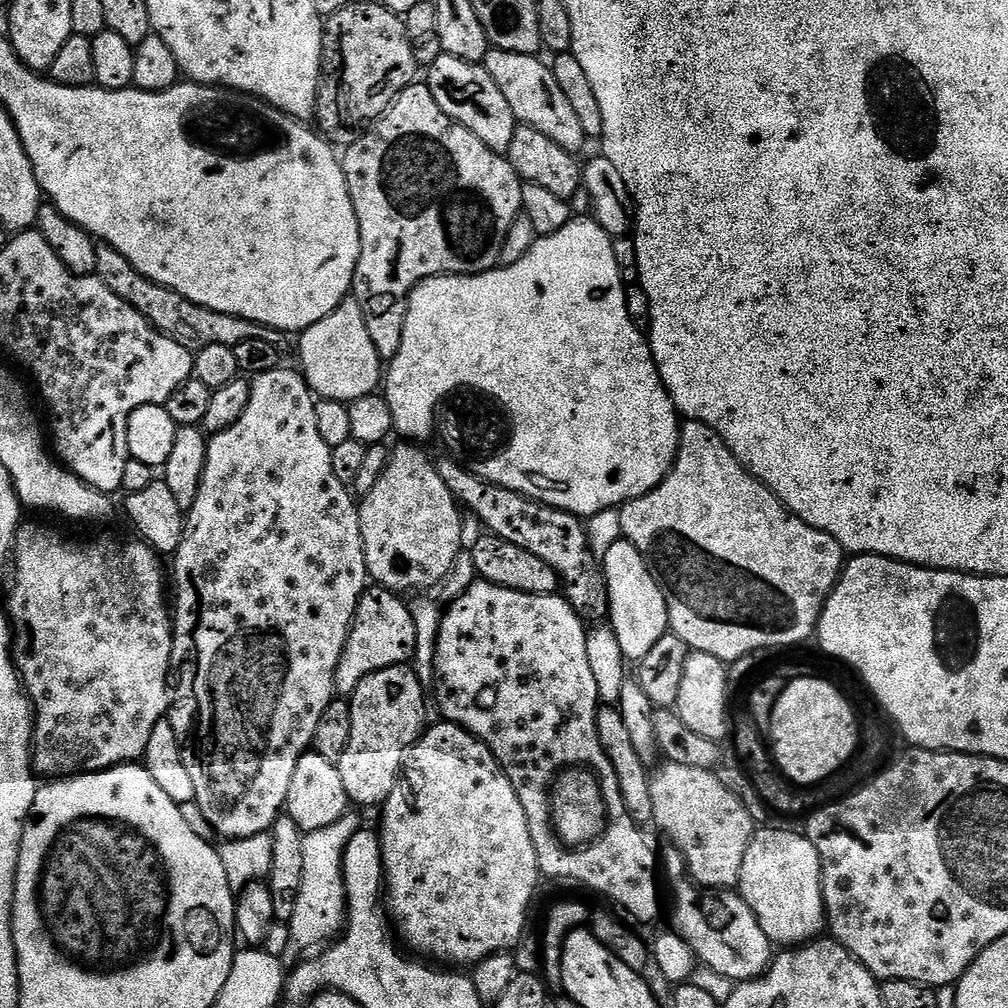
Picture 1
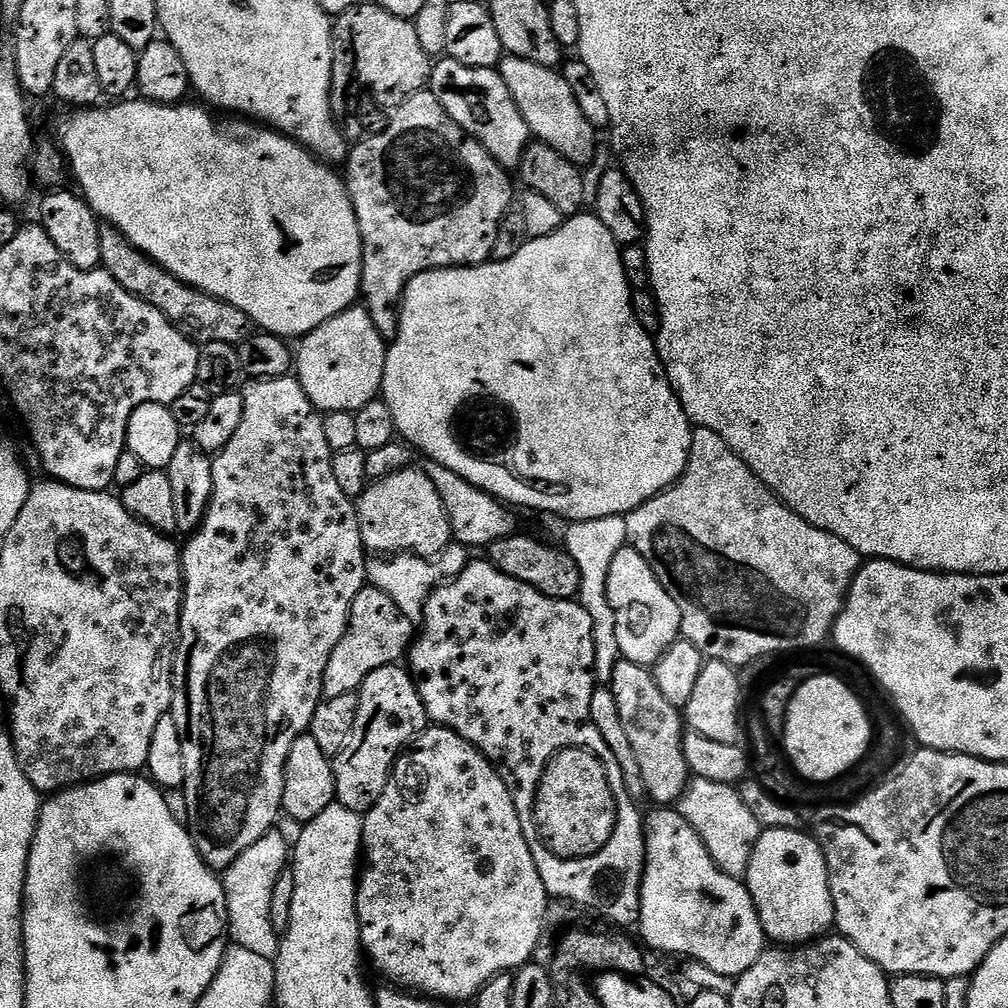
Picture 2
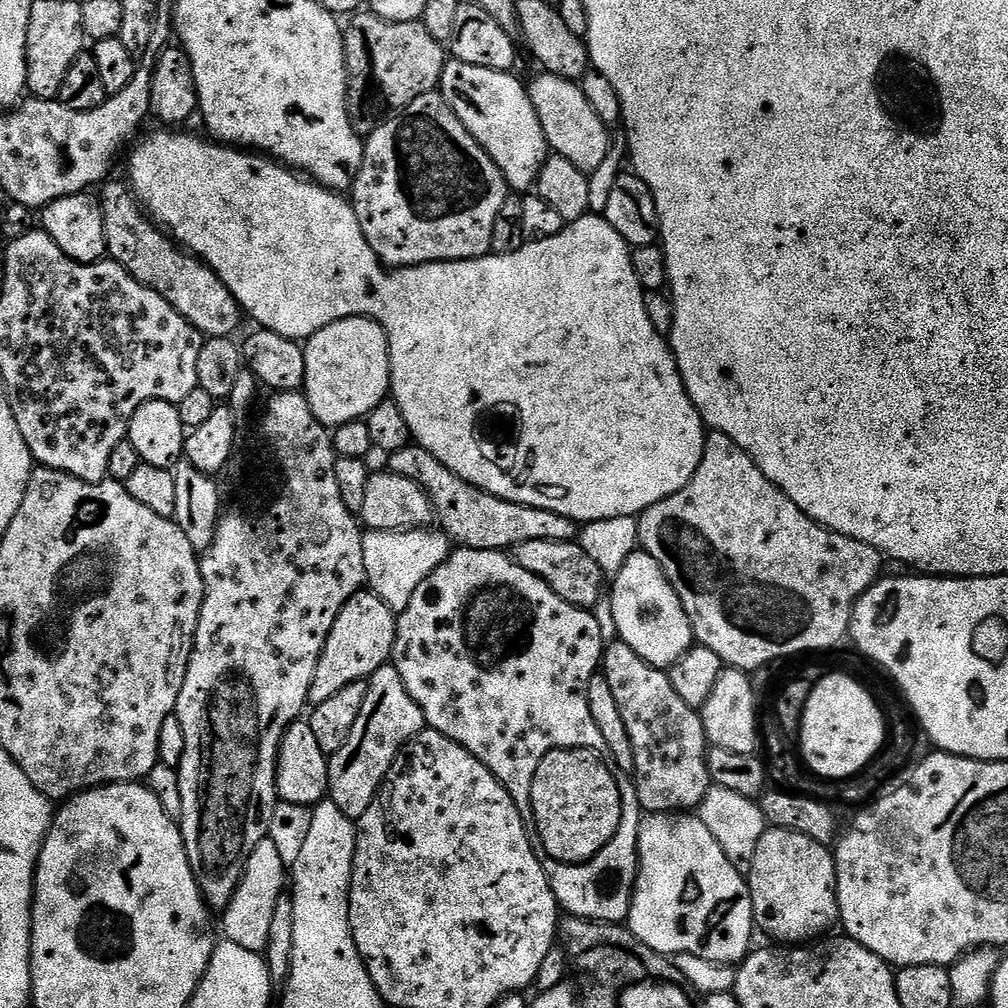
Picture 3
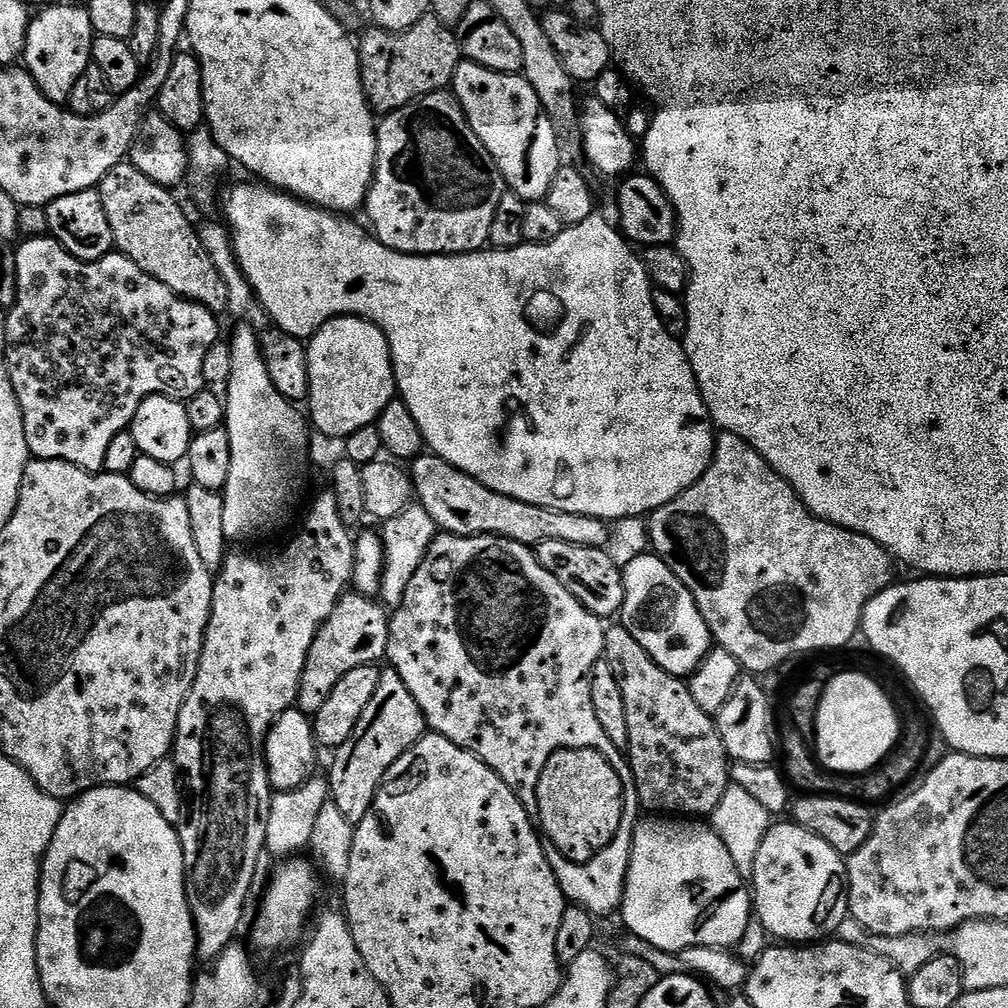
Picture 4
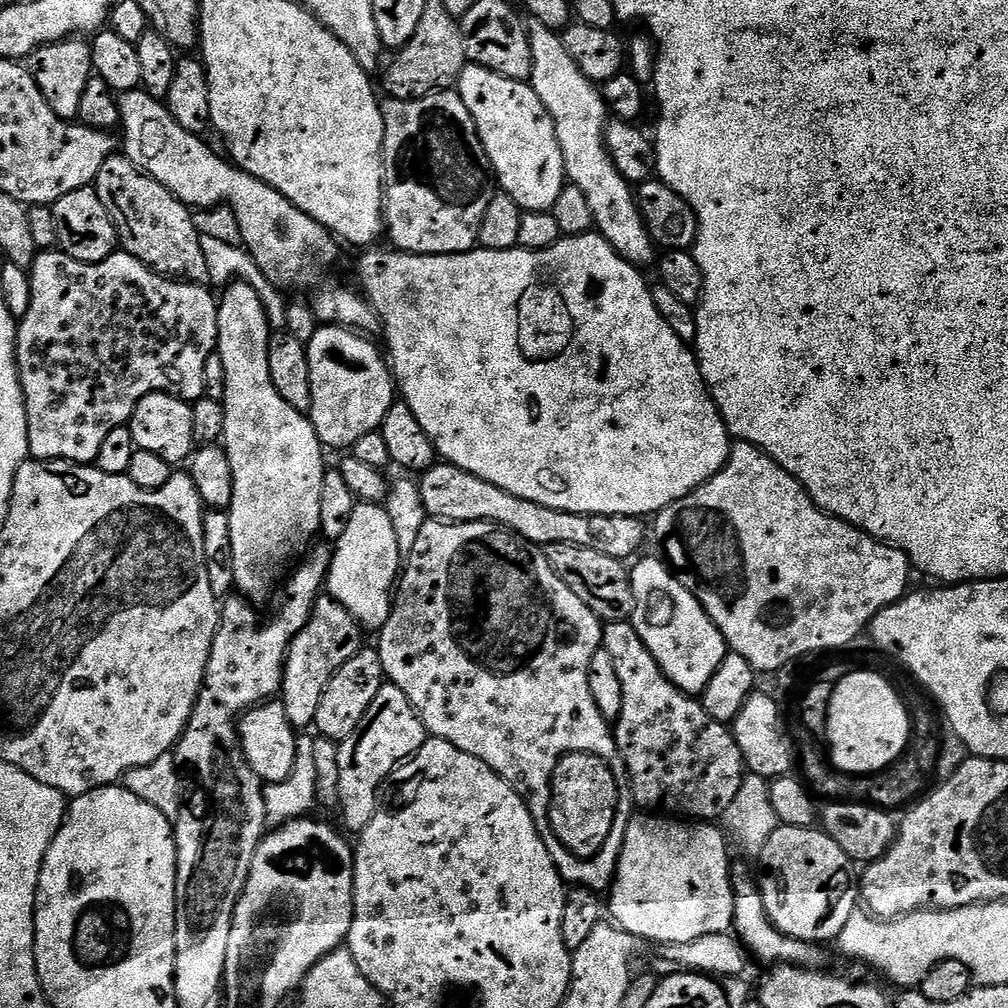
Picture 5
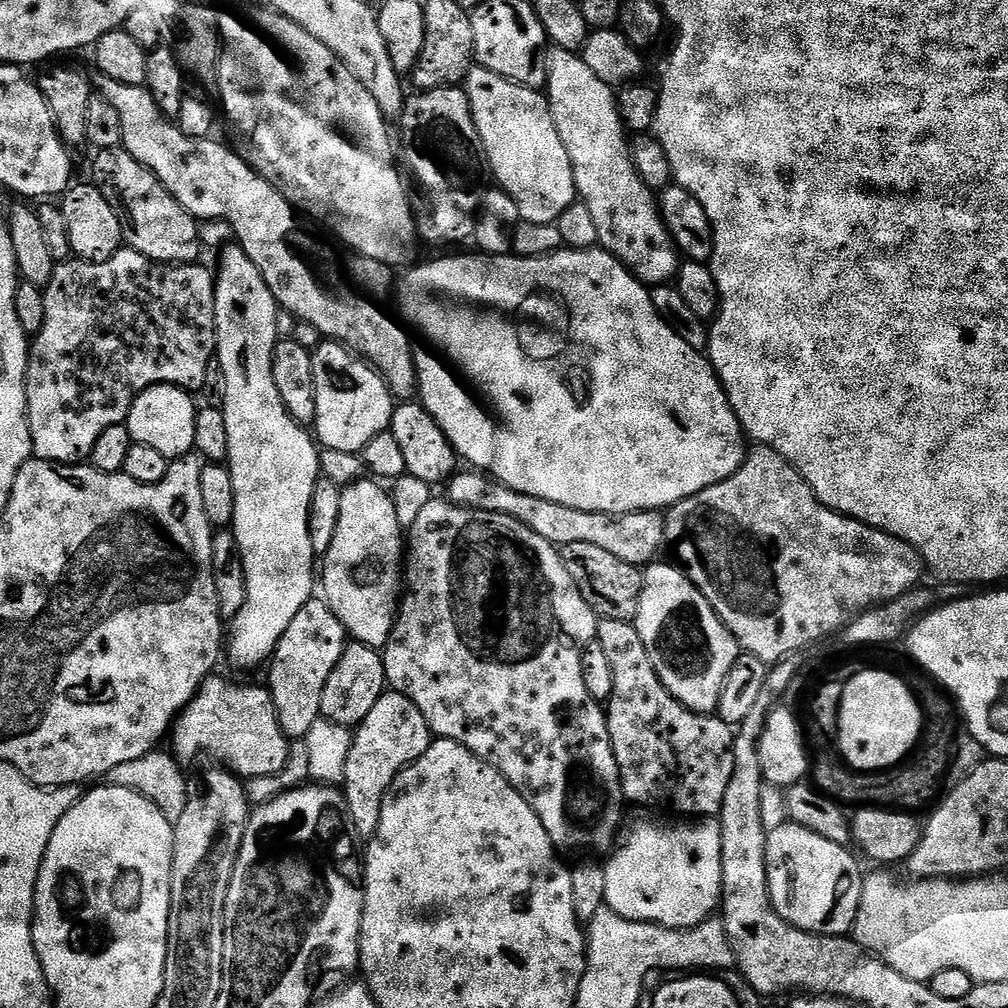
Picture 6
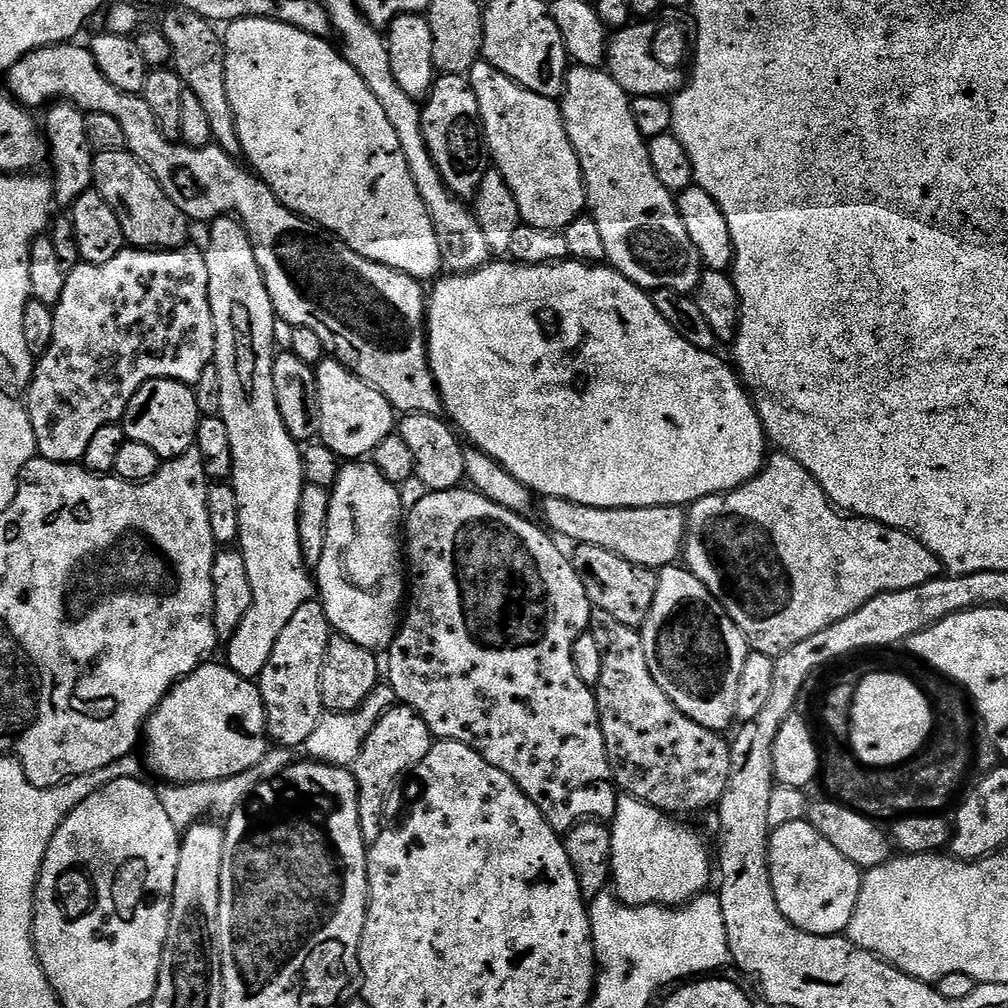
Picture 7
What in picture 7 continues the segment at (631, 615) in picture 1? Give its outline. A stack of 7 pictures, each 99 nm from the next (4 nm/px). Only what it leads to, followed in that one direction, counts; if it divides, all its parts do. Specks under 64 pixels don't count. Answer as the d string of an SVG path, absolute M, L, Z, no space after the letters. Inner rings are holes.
M669 566L659 569L656 578L656 597L654 598L652 614L646 628L647 631L650 630L656 635L656 648L654 644L654 655L651 657L654 682L658 682L658 686L662 686L664 693L672 699L674 706L678 706L678 710L682 710L682 714L686 714L686 718L698 722L698 726L706 726L706 730L710 730L711 732L727 733L727 728L730 727L731 724L734 724L736 720L738 682L742 678L742 666L746 666L746 658L750 651L750 645L747 638L742 634L742 630L738 630L736 623L734 623L733 620L728 617L728 613L724 611L724 607L720 604L720 599L718 599L693 572L689 572L687 567Z

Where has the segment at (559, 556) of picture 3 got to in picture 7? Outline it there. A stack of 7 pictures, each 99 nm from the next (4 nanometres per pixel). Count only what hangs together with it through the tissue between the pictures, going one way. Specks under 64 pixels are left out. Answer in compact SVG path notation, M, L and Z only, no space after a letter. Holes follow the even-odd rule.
M577 544L571 549L570 559L578 578L582 578L582 586L590 598L593 609L618 618L626 626L640 630L647 625L656 597L657 573L650 568L643 568L634 562L626 562L626 558L618 558L618 554L610 554L610 550L602 550L602 546Z

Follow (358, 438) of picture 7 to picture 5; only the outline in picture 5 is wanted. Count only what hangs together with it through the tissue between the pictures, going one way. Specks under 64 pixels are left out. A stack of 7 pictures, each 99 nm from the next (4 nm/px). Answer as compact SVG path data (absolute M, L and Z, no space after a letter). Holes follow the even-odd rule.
M320 326L306 342L312 395L310 419L325 449L351 449L362 434L379 429L386 410L394 403L394 377L389 361L368 340L371 339L367 335L350 328Z

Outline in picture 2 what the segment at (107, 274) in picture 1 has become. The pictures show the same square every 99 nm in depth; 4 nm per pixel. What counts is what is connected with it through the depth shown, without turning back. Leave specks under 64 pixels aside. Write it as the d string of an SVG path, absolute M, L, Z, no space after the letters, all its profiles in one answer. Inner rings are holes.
M104 226L100 229L102 238L102 258L104 271L108 272L130 294L150 302L154 310L162 310L166 318L181 334L190 338L199 346L210 342L226 342L239 346L248 336L253 335L252 319L242 310L222 302L189 284L182 283L174 274L170 274L162 266L158 266L146 254L142 254L122 235L118 229Z

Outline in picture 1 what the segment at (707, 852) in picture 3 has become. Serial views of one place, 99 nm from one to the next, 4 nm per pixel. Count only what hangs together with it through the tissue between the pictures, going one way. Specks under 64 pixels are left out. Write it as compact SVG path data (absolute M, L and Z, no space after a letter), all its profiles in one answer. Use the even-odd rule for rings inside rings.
M672 846L669 852L662 856L662 868L668 871L668 876L676 880L672 884L672 924L676 935L680 936L690 946L697 961L703 967L718 970L718 974L726 974L734 982L755 980L757 976L763 976L768 971L769 965L774 959L774 945L766 938L762 926L758 926L758 918L750 910L744 897L736 890L702 890L700 885L691 879L685 878L686 865L684 855L680 849Z

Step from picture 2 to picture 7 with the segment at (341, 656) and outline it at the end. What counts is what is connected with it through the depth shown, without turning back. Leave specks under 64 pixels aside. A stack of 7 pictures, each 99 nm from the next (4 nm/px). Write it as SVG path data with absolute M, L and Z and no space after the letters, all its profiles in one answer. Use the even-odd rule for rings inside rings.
M319 599L307 600L286 622L286 630L274 642L270 662L261 670L258 687L268 719L268 735L279 747L299 749L314 734L326 709L322 698L322 670L334 629Z

